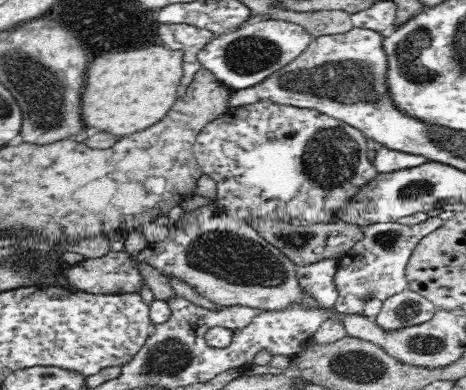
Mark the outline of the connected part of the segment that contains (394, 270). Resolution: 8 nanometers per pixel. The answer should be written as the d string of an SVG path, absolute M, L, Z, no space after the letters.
M435 216L428 217L414 226L404 226L399 221L363 226L362 240L356 242L355 246L339 259L339 268L334 278L339 296L333 304L333 309L344 315L361 315L364 304L370 299L385 301L408 290L409 283L405 271L412 251L418 241L440 228L443 222L444 220Z

